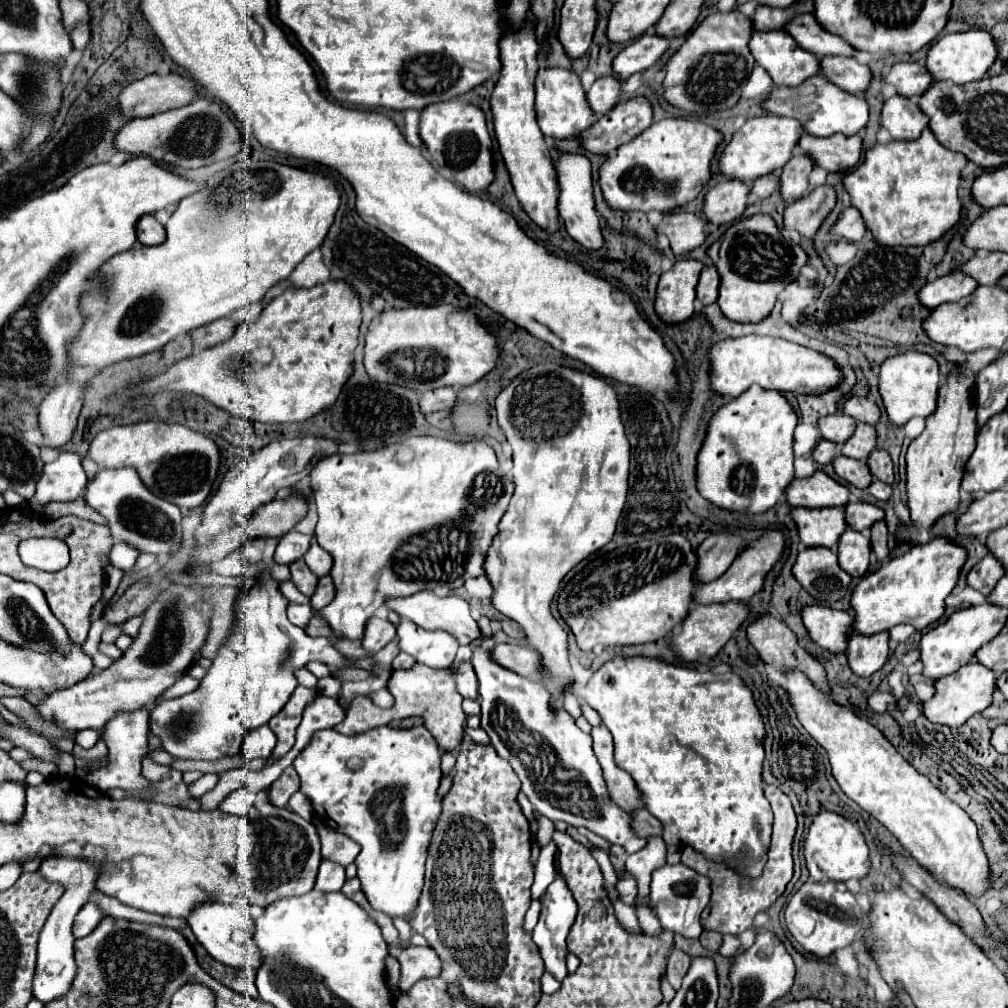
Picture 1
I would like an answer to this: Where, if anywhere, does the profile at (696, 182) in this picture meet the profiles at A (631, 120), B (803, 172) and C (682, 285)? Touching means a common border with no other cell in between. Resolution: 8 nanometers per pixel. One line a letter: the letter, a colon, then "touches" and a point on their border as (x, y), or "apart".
A: touches (631, 140)
B: apart
C: apart

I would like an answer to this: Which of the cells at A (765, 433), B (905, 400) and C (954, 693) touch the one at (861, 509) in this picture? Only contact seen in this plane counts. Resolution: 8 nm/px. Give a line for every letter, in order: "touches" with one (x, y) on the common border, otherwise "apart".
A: apart
B: apart
C: apart

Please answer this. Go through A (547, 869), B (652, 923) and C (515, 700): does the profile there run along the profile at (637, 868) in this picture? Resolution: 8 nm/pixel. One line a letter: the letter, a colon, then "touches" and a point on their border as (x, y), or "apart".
A: apart
B: touches (641, 905)
C: touches (640, 849)

